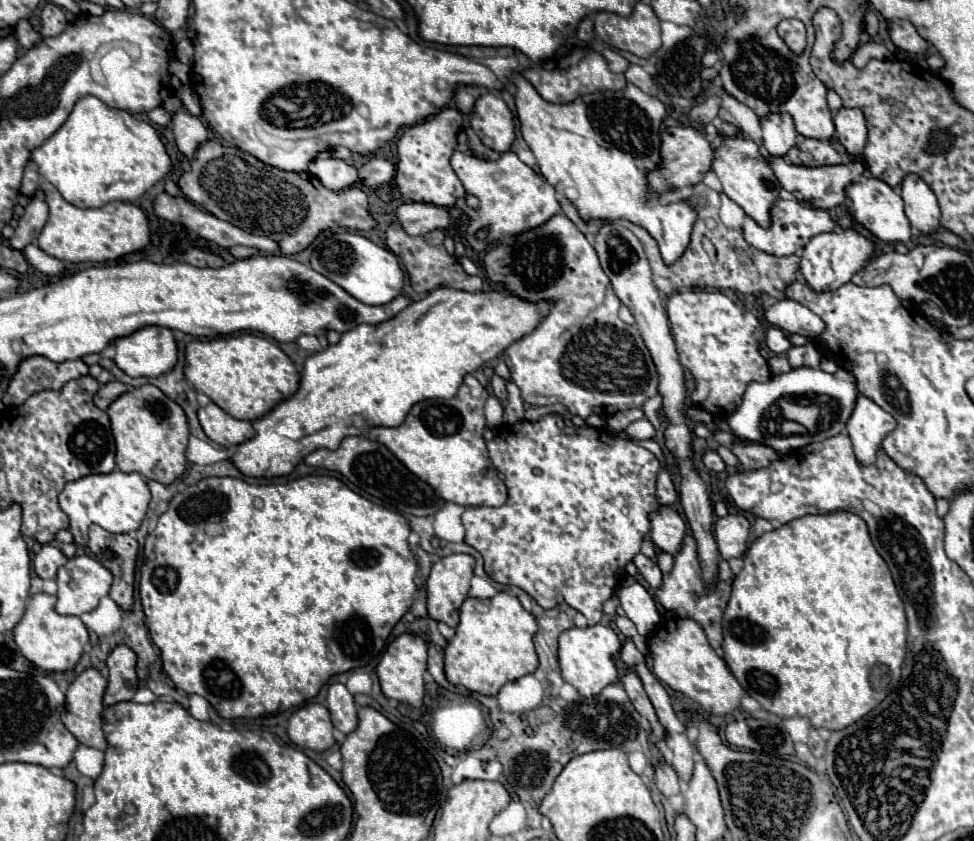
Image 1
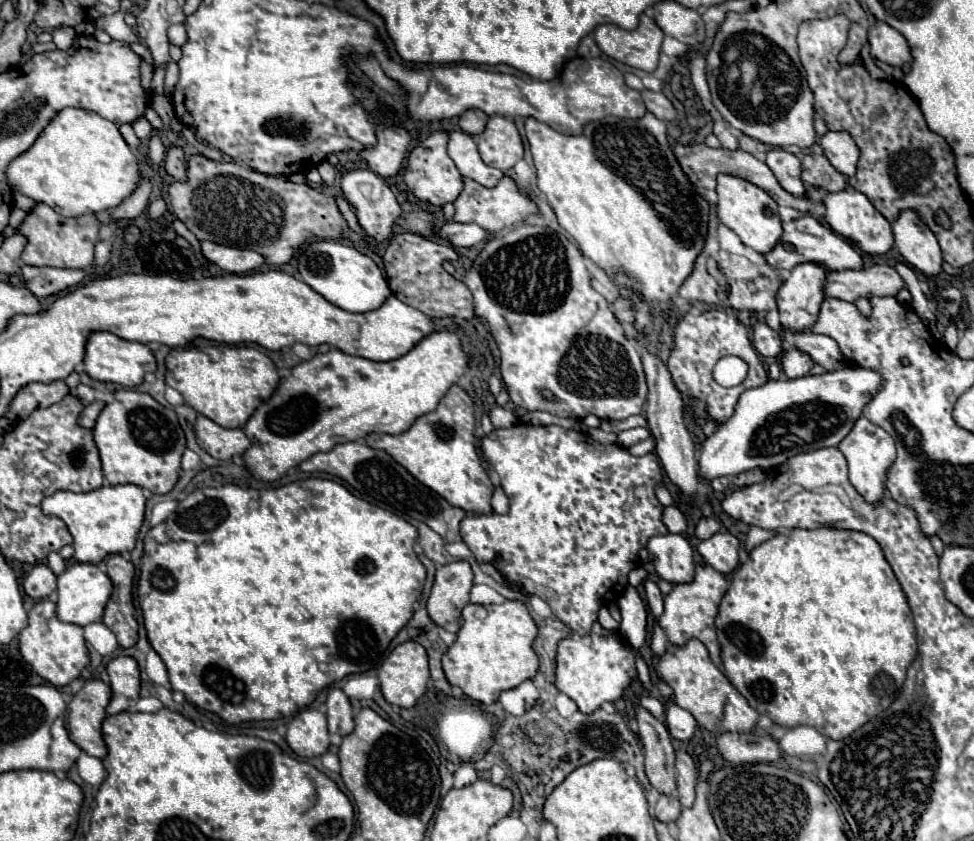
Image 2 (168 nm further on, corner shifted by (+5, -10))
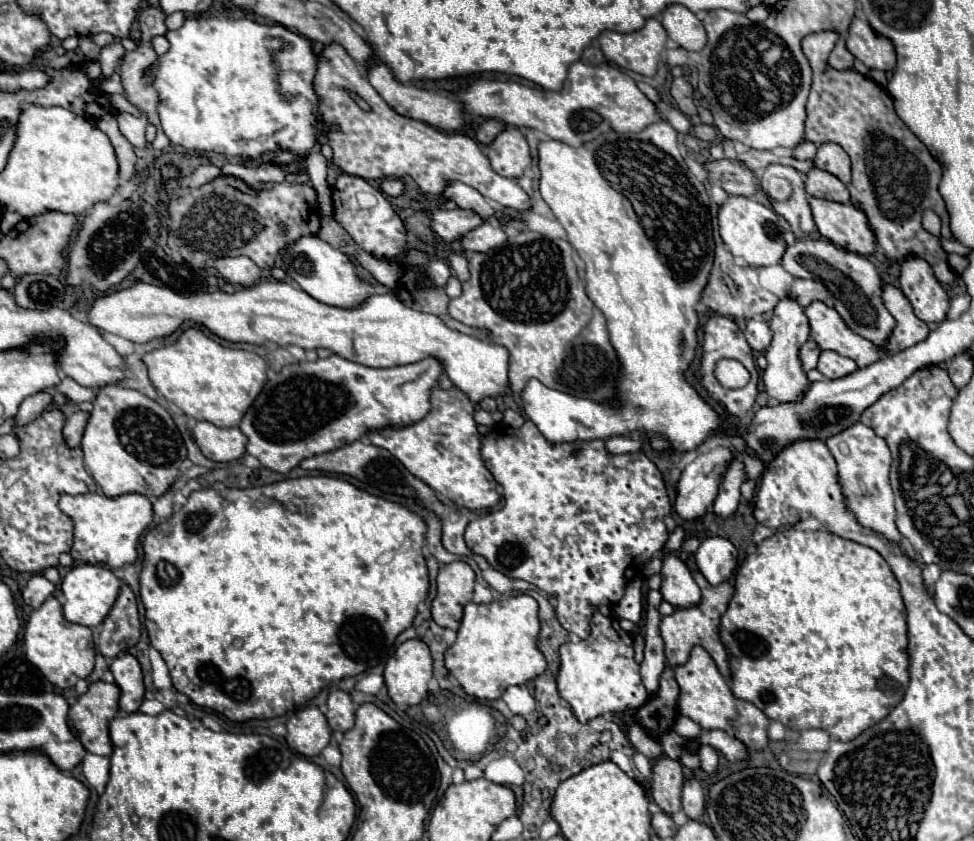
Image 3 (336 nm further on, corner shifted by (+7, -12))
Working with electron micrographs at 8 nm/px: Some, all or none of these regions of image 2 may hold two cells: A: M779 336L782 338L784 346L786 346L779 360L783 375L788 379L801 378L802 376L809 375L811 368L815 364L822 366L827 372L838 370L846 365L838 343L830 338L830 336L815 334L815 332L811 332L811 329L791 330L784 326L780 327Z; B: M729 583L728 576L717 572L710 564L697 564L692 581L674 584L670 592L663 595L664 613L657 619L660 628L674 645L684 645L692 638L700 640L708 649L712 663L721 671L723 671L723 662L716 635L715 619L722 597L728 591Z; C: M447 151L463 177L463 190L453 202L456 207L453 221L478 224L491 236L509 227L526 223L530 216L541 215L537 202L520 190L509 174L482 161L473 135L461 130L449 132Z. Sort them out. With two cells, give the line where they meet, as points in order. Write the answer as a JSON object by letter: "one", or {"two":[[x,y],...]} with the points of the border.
{"A":{"two":[[786,348],[789,346],[796,347],[815,363]]},"B":"one","C":{"two":[[505,174],[491,187],[481,185],[474,179],[466,176],[463,177]]}}

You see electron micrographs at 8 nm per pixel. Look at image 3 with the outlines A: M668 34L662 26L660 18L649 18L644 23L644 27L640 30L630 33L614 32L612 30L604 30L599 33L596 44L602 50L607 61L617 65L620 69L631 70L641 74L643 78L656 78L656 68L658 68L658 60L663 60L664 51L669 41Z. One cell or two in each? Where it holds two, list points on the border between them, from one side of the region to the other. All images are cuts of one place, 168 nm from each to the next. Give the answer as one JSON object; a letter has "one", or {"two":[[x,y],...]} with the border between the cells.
{"A":"one"}

